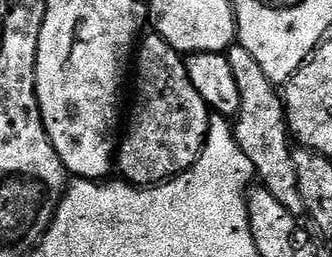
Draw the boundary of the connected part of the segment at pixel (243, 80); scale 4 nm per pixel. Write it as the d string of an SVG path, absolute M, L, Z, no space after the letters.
M240 45L229 48L231 70L235 72L235 81L239 85L241 110L235 116L233 136L239 141L239 149L247 153L247 161L251 161L260 186L266 187L279 205L287 209L298 221L308 220L309 214L303 205L303 197L299 197L299 177L293 160L294 148L289 147L291 136L285 121L285 104L278 88L259 69L259 61L247 53Z

